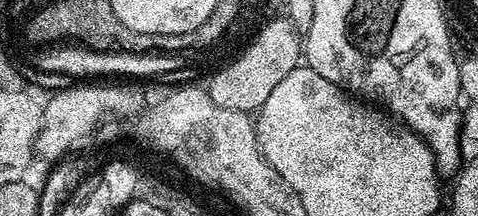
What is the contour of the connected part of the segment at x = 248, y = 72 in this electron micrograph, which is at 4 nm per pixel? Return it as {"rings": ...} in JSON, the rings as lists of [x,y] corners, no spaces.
{"rings":[[[276,18],[263,32],[261,40],[246,56],[228,68],[225,65],[217,69],[208,83],[208,91],[212,101],[224,110],[238,110],[249,114],[257,113],[268,102],[268,94],[272,94],[272,86],[280,86],[288,74],[299,67],[296,54],[304,54],[304,44],[293,25],[286,18]]]}

